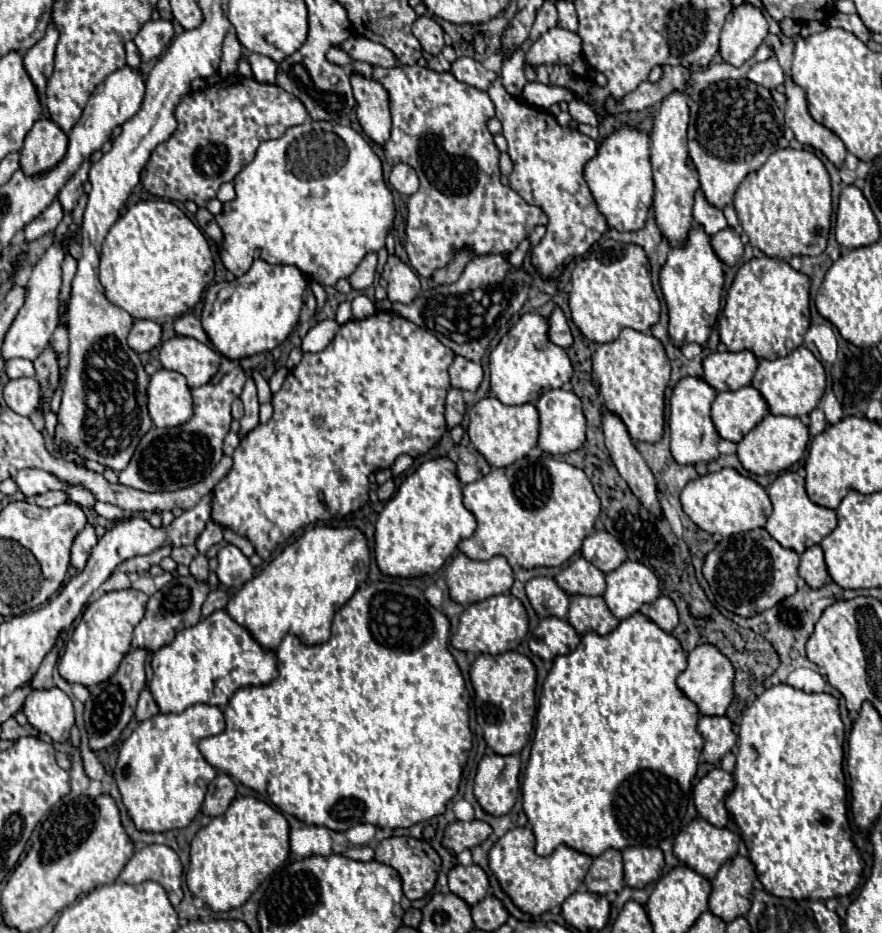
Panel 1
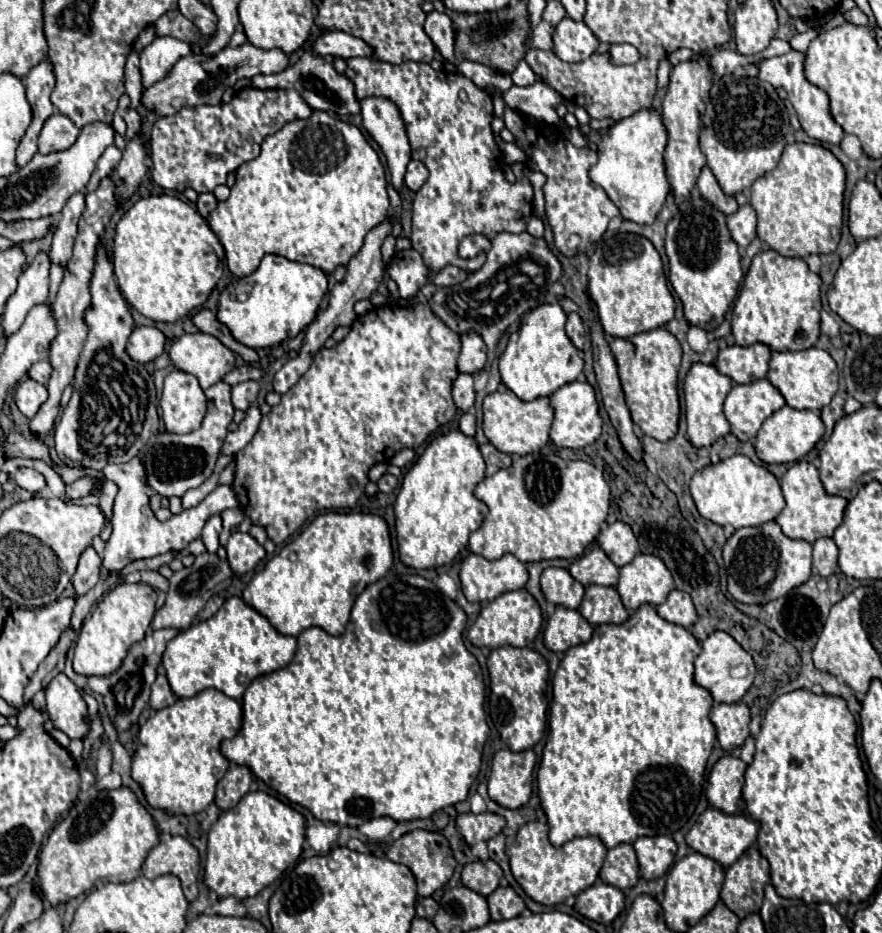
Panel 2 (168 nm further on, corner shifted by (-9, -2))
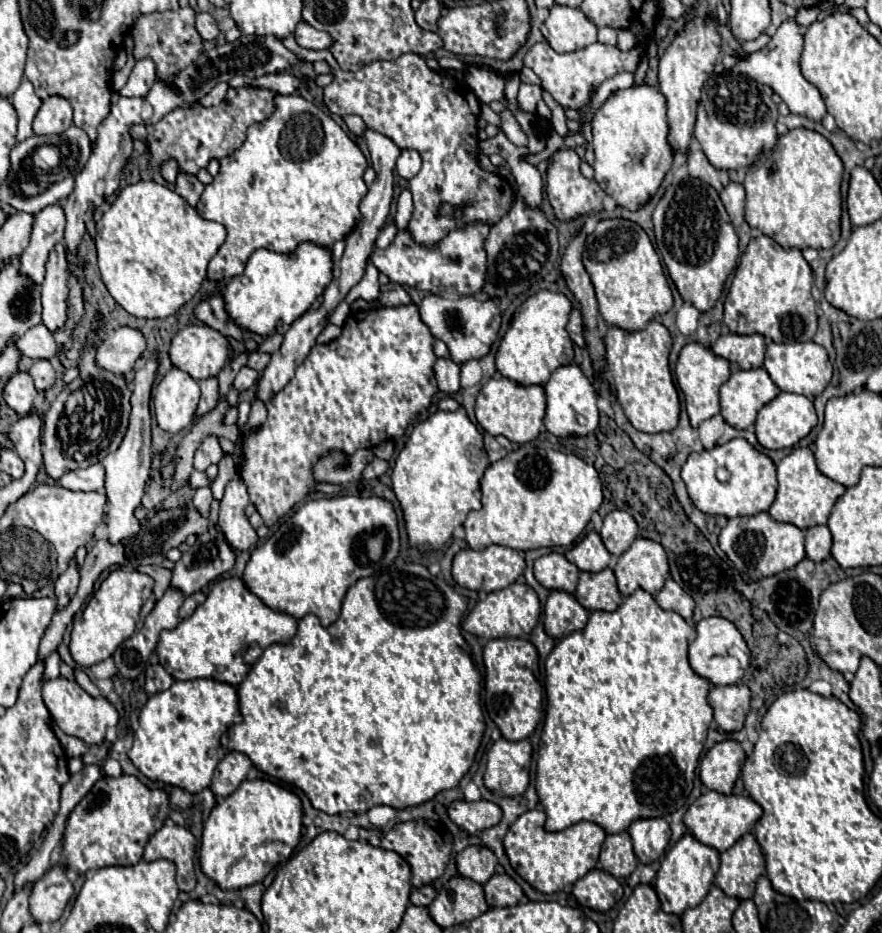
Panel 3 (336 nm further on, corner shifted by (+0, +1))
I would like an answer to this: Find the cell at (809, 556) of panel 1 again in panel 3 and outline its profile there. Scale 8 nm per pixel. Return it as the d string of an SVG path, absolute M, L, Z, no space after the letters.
M825 525L805 531L805 553L811 561L823 561L831 555L831 533Z

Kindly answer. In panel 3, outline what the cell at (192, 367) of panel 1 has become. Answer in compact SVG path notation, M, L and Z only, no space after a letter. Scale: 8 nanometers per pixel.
M189 325L171 339L171 363L201 381L215 377L229 361L229 341L207 325Z

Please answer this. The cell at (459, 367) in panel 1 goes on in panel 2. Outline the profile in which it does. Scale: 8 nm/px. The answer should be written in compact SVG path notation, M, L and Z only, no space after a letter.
M470 330L466 334L460 334L460 342L462 342L462 350L458 358L458 370L466 374L474 374L482 370L486 364L486 344L482 336Z

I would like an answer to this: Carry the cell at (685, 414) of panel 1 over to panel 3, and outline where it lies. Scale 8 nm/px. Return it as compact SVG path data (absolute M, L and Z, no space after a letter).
M687 343L677 359L677 383L685 395L685 409L691 421L691 427L699 427L705 419L719 415L719 387L729 379L731 369L729 363L717 357L711 349L701 343Z

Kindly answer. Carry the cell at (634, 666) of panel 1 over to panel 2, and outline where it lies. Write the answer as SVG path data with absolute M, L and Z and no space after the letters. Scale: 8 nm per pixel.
M642 604L638 610L630 614L630 618L618 626L614 624L600 624L594 628L592 638L586 644L578 644L566 650L554 680L554 700L550 706L550 730L542 754L542 762L538 768L538 796L540 804L548 816L550 826L550 842L554 846L562 846L564 842L576 838L576 836L598 836L606 848L614 848L616 844L634 842L640 836L658 836L658 834L674 834L680 830L688 818L694 814L694 808L698 804L698 798L702 794L702 782L706 772L708 756L716 742L716 728L710 720L710 708L712 708L712 696L706 688L698 686L694 682L694 658L700 654L700 642L688 632L686 628L666 622L662 616L658 616L656 608L652 604Z

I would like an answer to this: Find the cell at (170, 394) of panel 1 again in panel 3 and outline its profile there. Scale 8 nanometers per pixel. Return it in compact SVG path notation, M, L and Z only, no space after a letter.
M173 367L157 385L153 403L159 427L175 435L193 425L199 403L199 385L189 373Z

